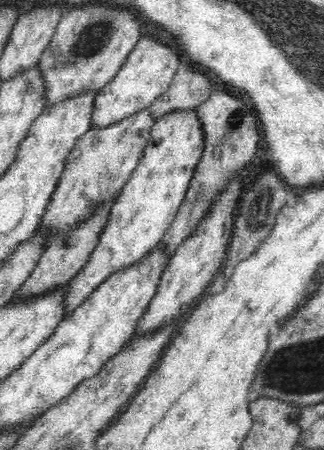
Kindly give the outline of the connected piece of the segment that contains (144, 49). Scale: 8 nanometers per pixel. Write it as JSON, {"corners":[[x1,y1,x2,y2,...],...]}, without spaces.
{"corners":[[147,37,140,39,115,77,99,90,99,95,94,101,90,129,111,125,112,122,121,121,149,107,155,99,168,91,179,65,181,65,179,55,175,51,171,51,161,43,155,43,155,39,147,39]]}

